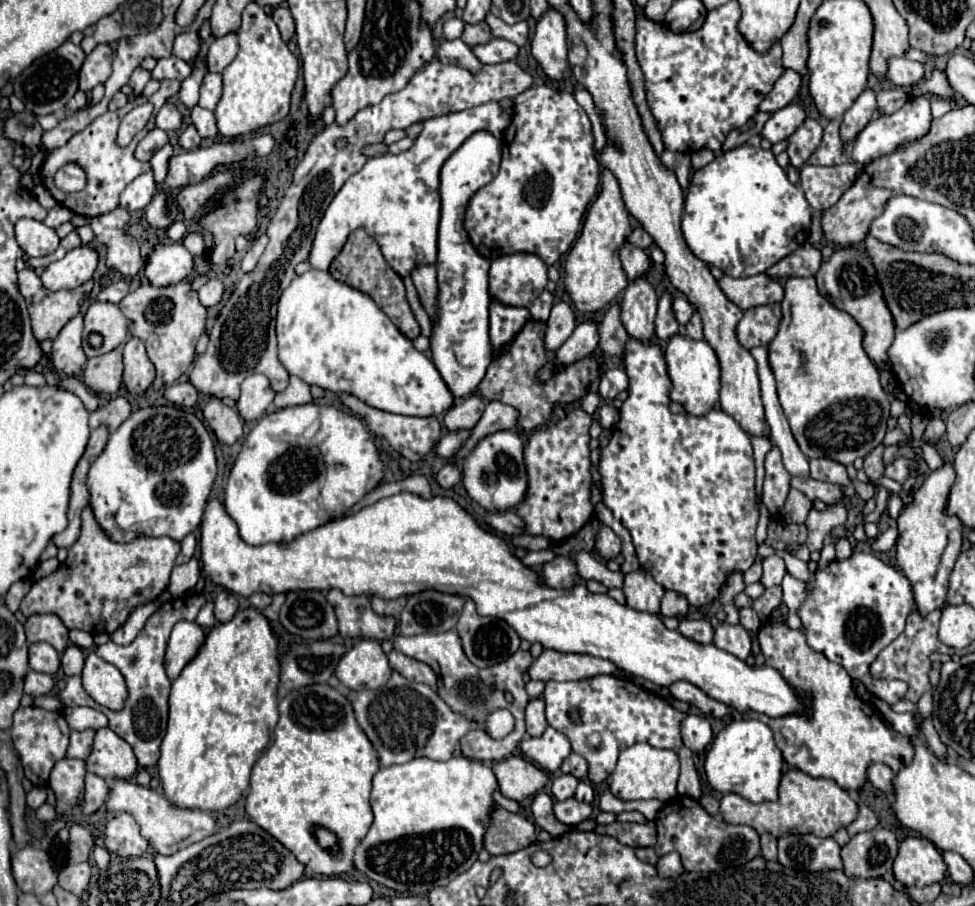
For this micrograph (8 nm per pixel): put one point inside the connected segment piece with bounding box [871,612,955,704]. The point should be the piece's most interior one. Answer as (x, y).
(907, 658)

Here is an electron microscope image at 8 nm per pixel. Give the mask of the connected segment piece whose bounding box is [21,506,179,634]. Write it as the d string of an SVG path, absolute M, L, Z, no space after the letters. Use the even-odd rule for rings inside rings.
M87 506L81 514L81 536L77 538L77 542L69 548L69 554L65 558L65 562L59 564L59 568L49 574L47 578L35 582L31 586L31 590L27 592L27 596L21 602L21 612L23 616L31 616L31 614L55 614L63 620L63 624L73 630L85 630L89 634L99 634L99 632L115 632L129 616L131 610L131 602L133 604L147 604L151 600L155 600L169 582L171 570L175 566L175 558L179 554L179 542L175 542L169 536L161 536L161 538L153 538L153 536L137 536L131 542L115 542L111 540L105 530L99 526L99 522L93 516L91 506Z

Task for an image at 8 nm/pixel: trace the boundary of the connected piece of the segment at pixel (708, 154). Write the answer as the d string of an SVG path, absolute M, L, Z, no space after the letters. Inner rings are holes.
M703 148L703 150L695 152L695 154L691 154L691 162L693 162L693 168L695 168L695 170L707 166L713 158L715 158L715 154L713 154L711 150L707 150L707 148Z

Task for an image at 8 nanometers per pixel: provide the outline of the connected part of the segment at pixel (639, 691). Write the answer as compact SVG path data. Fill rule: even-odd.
M599 674L583 680L567 680L555 682L549 680L543 690L545 716L549 726L563 732L573 746L573 752L581 754L589 762L589 780L593 784L605 782L619 758L619 752L637 744L647 742L655 748L679 750L683 744L679 734L679 724L685 714L677 712L663 700L659 694L651 694L629 678ZM591 734L599 734L599 746L591 746Z

